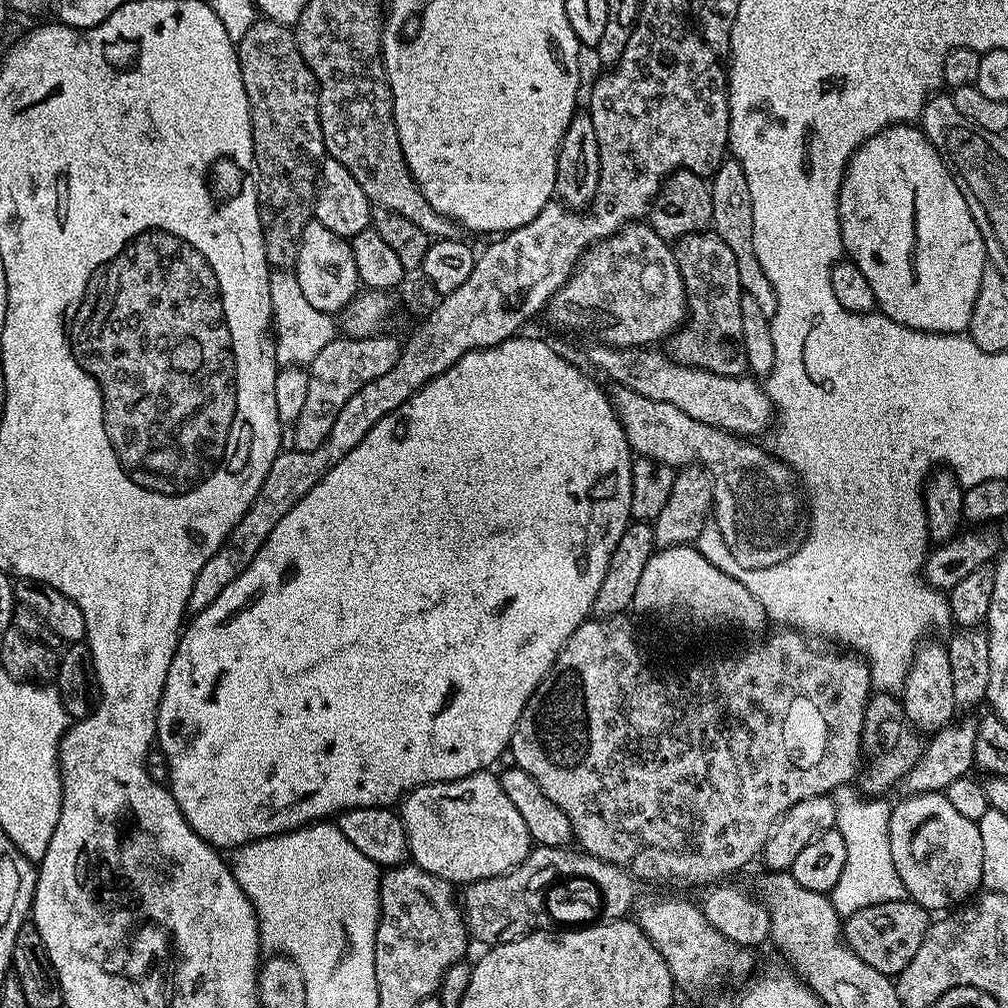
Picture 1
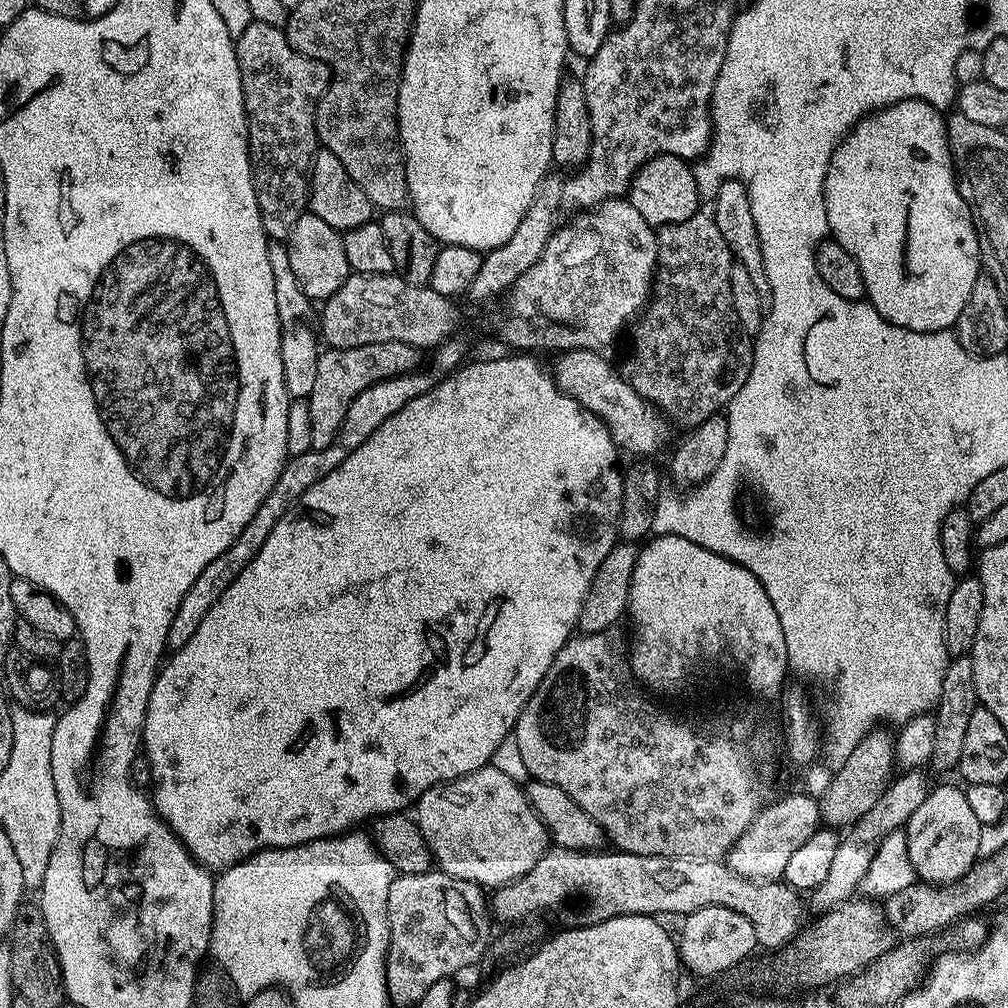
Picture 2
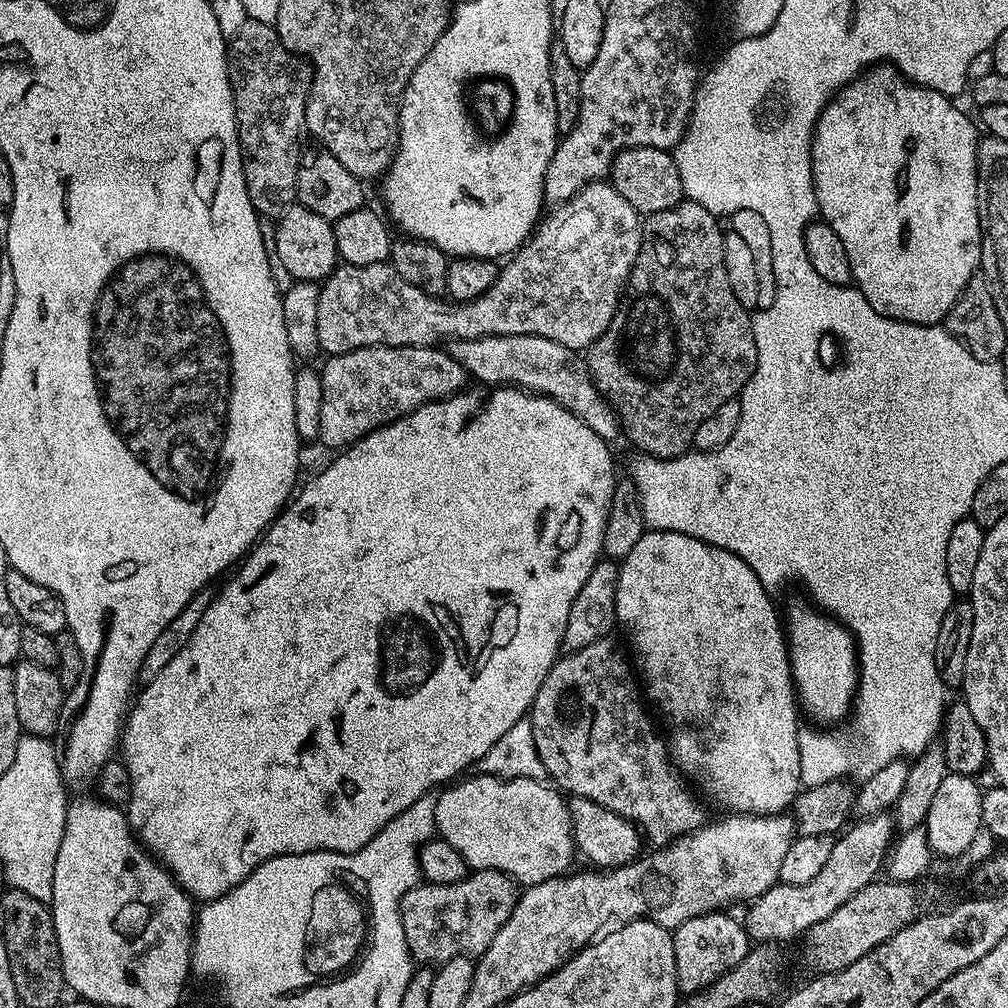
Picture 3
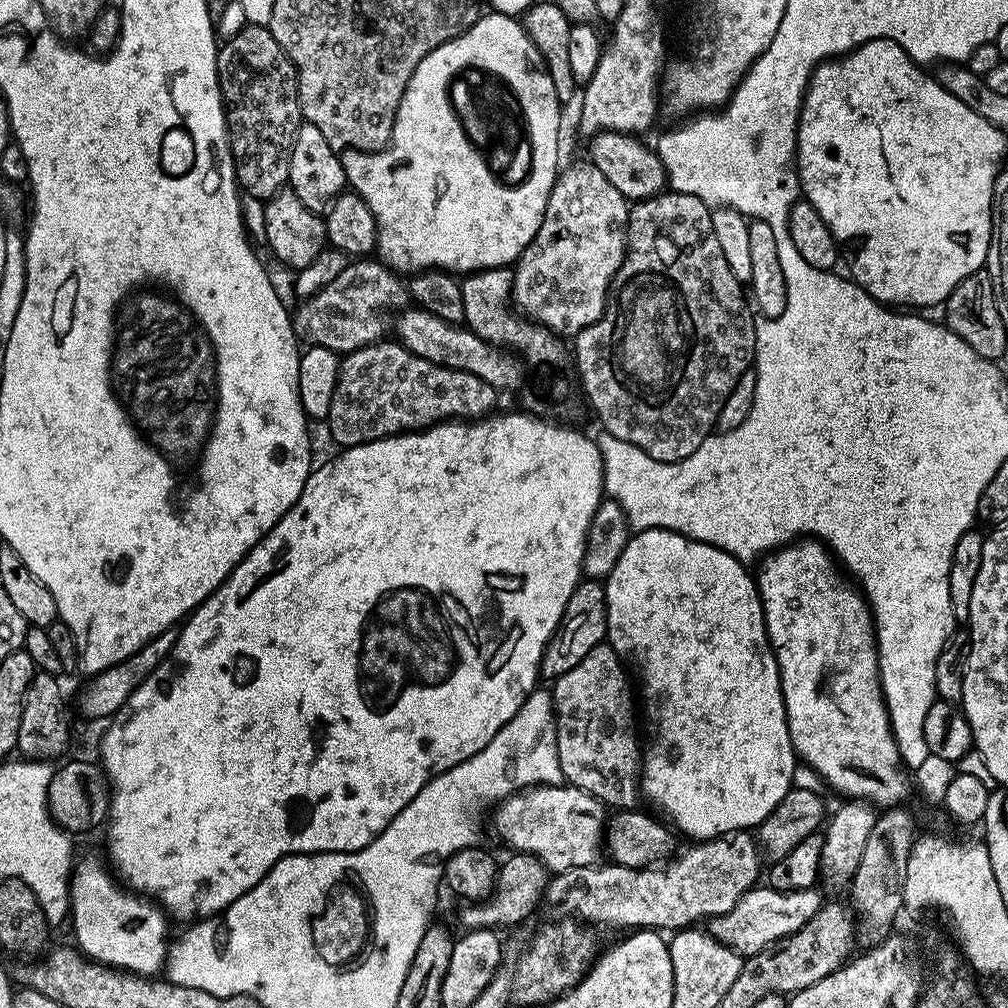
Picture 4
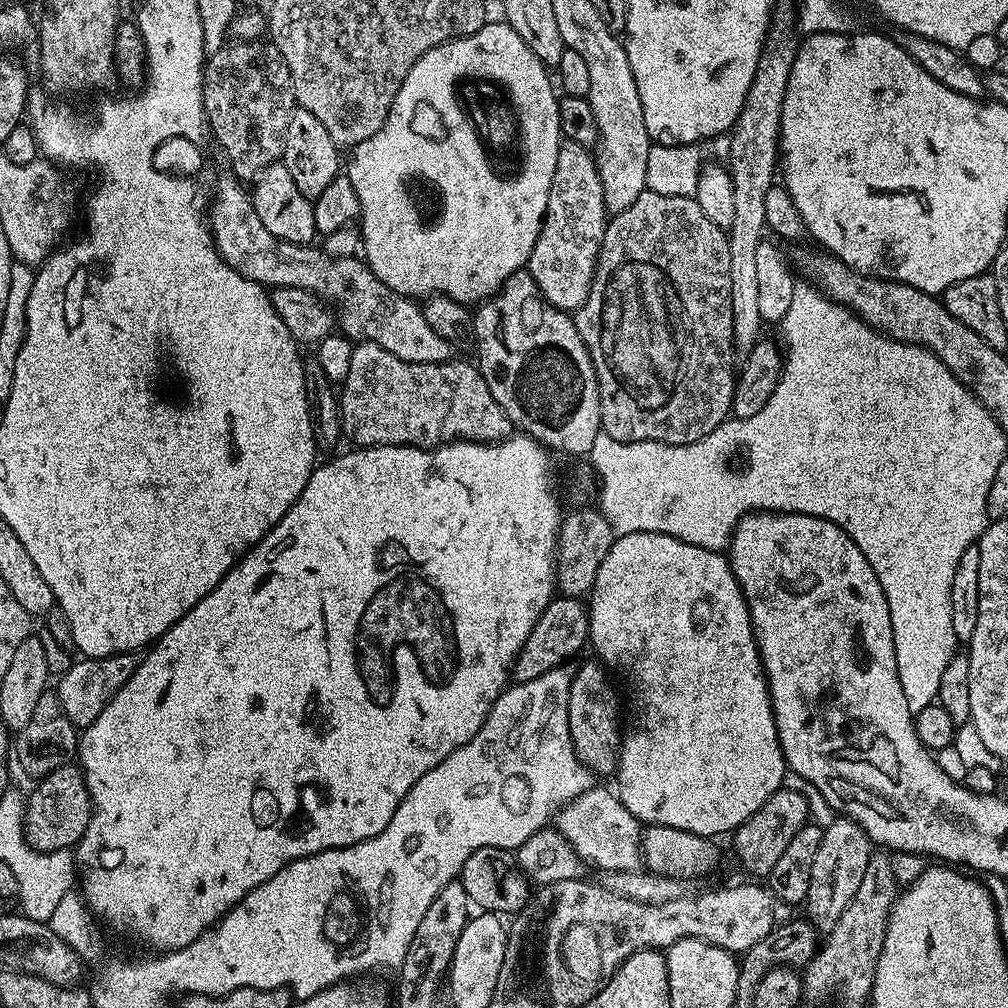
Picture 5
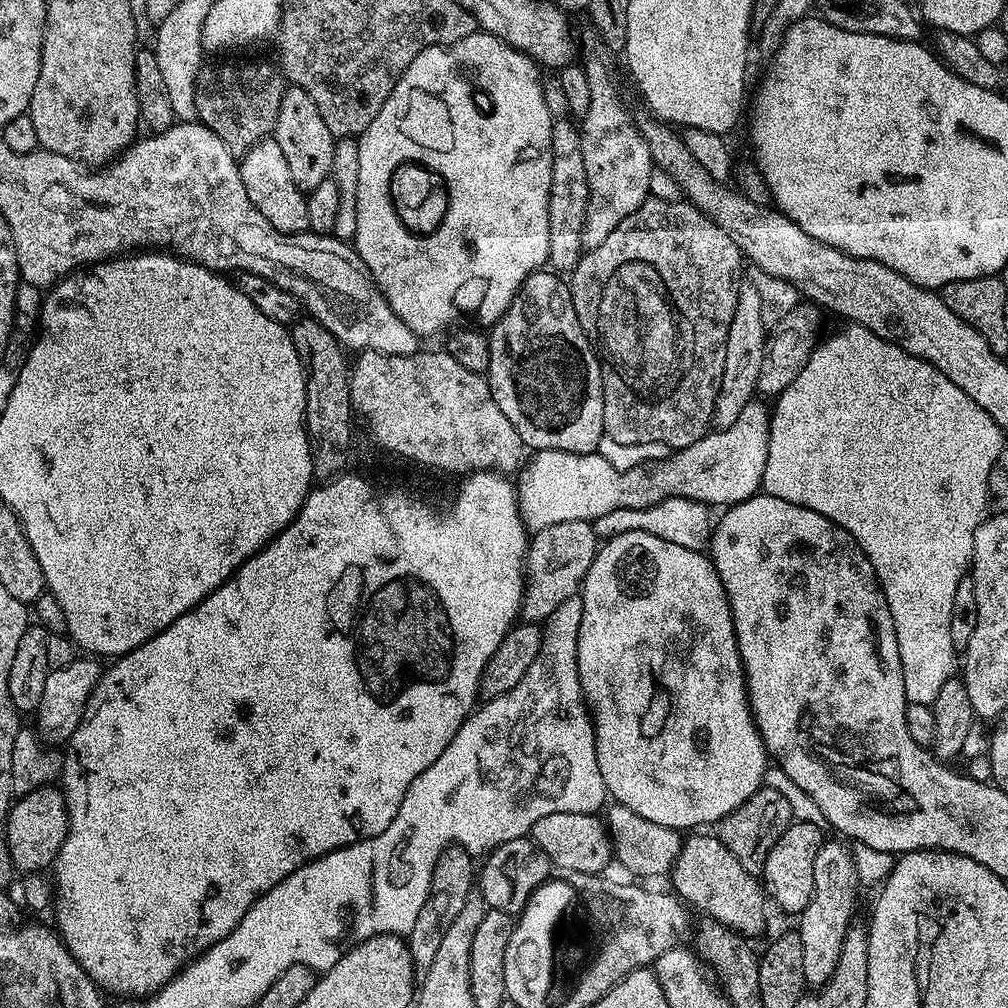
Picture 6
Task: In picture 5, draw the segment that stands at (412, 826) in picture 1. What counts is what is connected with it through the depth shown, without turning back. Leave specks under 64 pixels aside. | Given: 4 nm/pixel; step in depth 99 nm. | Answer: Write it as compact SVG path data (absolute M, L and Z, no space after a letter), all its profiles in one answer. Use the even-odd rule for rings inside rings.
M594 786L583 792L578 799L571 800L567 806L560 809L554 824L577 856L591 867L593 864L594 867L608 872L607 874L635 872L642 864L642 825L634 818L634 814L630 814L630 810L626 810L619 795L611 787L608 788Z

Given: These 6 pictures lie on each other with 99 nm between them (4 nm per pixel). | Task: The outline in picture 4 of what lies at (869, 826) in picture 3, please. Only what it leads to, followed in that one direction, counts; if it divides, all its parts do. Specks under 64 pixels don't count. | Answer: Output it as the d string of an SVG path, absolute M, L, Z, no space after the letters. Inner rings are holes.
M757 886L742 894L742 898L738 898L738 902L726 914L711 917L706 930L727 948L733 948L740 957L747 958L802 929L821 908L820 892L819 887L779 892L771 886Z

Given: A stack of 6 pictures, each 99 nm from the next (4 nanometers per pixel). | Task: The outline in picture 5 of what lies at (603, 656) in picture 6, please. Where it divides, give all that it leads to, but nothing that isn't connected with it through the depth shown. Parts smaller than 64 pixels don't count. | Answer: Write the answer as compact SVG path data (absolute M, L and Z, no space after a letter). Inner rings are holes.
M635 532L616 536L610 546L610 554L606 554L602 566L598 566L598 578L594 578L590 599L586 604L590 648L600 655L597 656L599 663L613 673L621 672L632 683L636 708L640 711L632 729L629 732L627 729L620 741L620 754L614 773L614 788L620 801L644 826L674 826L683 832L709 838L716 838L719 832L735 832L738 826L742 826L742 822L746 822L746 818L750 818L750 814L754 814L754 810L758 810L758 806L762 806L762 802L766 802L766 798L773 796L782 787L786 765L776 729L776 719L772 713L772 699L768 696L768 679L764 673L764 664L760 660L752 619L748 613L748 601L744 599L734 578L727 555L711 552L702 546L690 546L678 538L657 532Z

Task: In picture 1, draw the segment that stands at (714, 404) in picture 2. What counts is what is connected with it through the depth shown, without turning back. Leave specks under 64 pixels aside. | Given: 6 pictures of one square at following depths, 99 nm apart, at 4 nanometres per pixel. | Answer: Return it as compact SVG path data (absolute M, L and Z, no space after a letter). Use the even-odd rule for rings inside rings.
M711 230L703 232L695 232L689 236L683 236L682 239L675 241L674 251L676 254L676 265L684 279L684 293L688 295L688 315L686 322L681 324L666 341L666 354L671 360L678 361L679 364L685 364L691 368L701 368L707 372L714 374L722 374L723 376L743 376L748 372L748 363L746 362L746 346L742 346L742 302L740 297L740 279L738 278L738 266L734 262L734 253L730 250L730 246L726 246L726 242L722 242L722 238L718 238L716 233Z

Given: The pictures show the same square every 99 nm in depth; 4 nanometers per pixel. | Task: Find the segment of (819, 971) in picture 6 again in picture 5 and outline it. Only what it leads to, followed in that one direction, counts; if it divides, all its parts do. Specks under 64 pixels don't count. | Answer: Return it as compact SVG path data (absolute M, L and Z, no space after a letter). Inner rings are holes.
M836 818L829 828L824 829L822 843L814 854L814 862L810 866L810 890L806 901L806 920L817 933L827 934L834 930L838 918L842 918L842 910L850 906L850 898L862 883L866 874L866 866L874 855L874 845L869 836L847 818Z

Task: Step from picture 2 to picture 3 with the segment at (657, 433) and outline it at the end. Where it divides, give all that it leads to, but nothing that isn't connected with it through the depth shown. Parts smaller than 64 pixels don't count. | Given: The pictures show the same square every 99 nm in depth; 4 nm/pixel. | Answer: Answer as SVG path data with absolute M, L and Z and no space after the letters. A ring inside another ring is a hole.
M530 334L509 336L483 336L473 340L455 339L446 350L463 366L473 381L484 386L511 386L522 388L538 396L548 396L561 404L570 414L582 418L598 438L609 442L621 435L620 419L604 395L596 389L588 372L585 357L575 348L562 346L562 342L550 342L550 338Z

